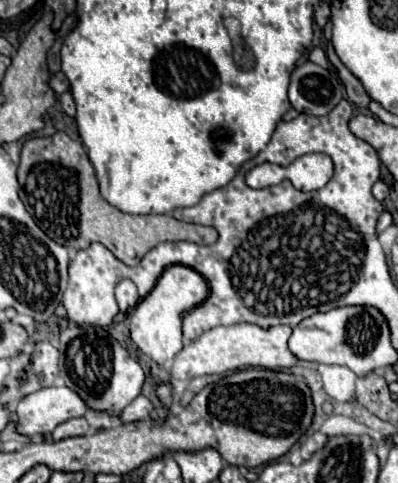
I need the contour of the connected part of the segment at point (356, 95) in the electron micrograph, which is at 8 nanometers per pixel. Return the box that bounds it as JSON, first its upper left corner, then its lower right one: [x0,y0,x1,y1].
[324,19,370,107]

